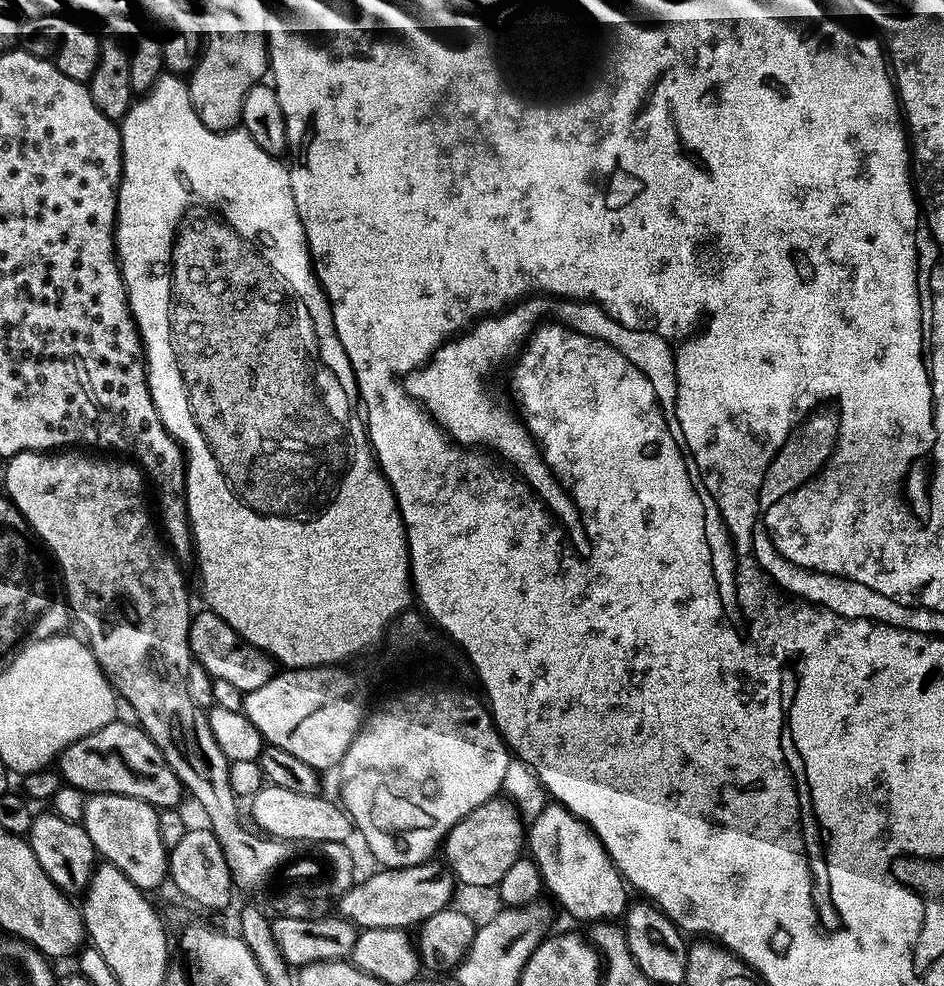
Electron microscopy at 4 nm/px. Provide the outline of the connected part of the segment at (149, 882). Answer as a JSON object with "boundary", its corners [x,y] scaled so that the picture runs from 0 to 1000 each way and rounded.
{"boundary":[[[103,803],[94,806],[89,813],[87,833],[95,854],[100,854],[103,869],[111,876],[119,876],[142,899],[154,903],[175,896],[178,887],[178,865],[167,844],[168,823],[161,816],[133,805],[112,805]]]}

